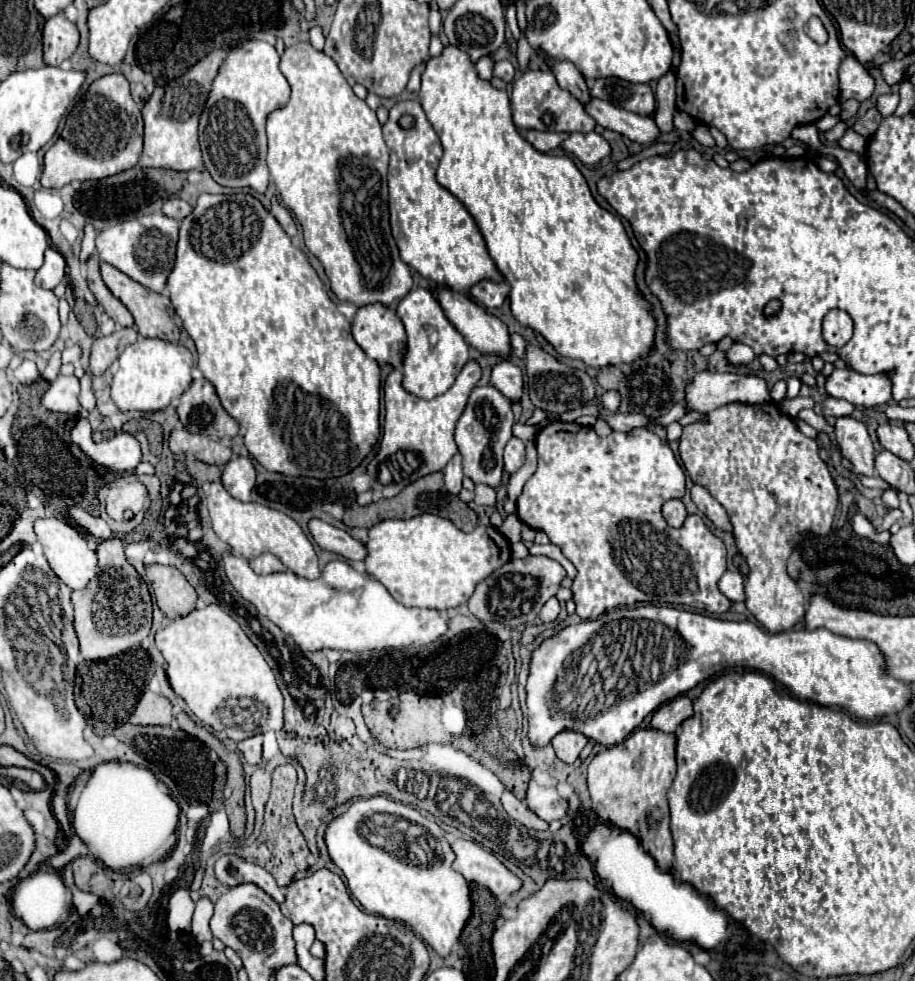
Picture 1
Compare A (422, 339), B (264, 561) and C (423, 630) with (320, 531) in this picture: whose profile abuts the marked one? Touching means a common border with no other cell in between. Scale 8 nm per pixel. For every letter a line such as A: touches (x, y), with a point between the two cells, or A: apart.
A: apart
B: apart
C: touches (353, 561)

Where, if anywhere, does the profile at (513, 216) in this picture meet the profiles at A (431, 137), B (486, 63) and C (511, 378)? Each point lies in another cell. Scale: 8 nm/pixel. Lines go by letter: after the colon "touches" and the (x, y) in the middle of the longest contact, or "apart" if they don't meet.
A: touches (452, 193)
B: touches (478, 73)
C: apart

